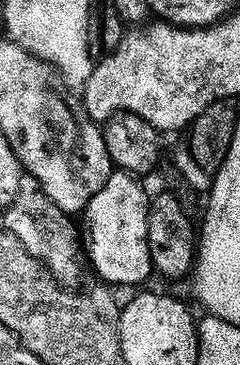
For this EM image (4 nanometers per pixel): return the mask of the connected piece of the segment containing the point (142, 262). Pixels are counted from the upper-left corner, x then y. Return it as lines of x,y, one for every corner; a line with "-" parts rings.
114,170
106,178
101,188
89,198
84,207
82,219
82,244
86,249
86,260
92,263
92,268
101,276
103,283
112,284
140,284
150,273
150,261
148,259
148,205
149,193
144,193
144,188
139,179
130,172

